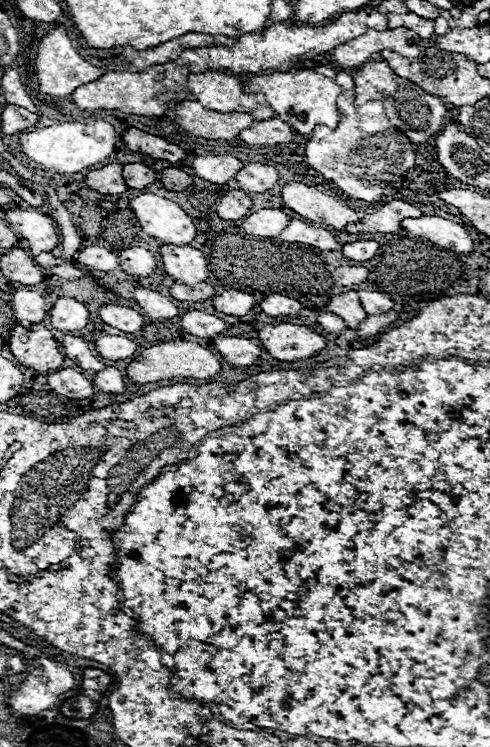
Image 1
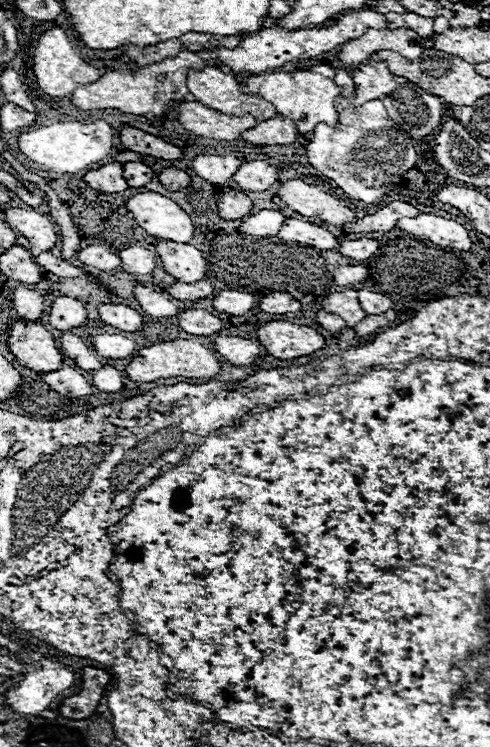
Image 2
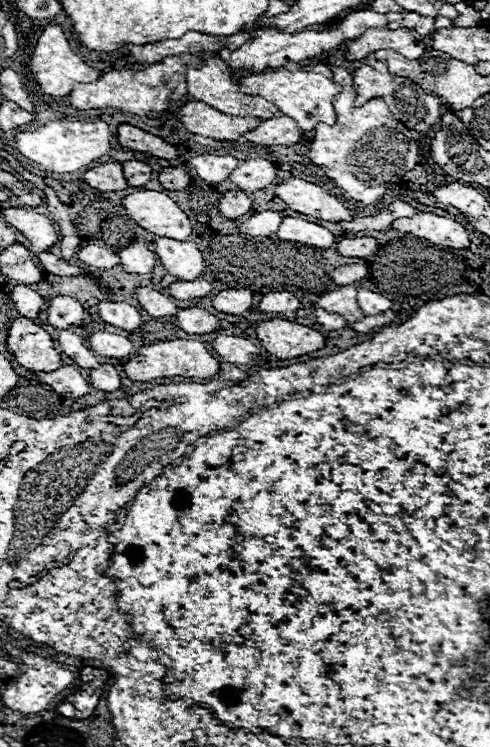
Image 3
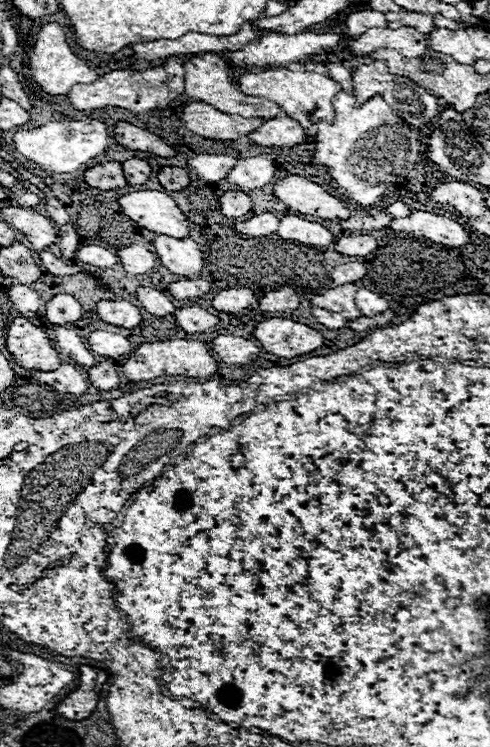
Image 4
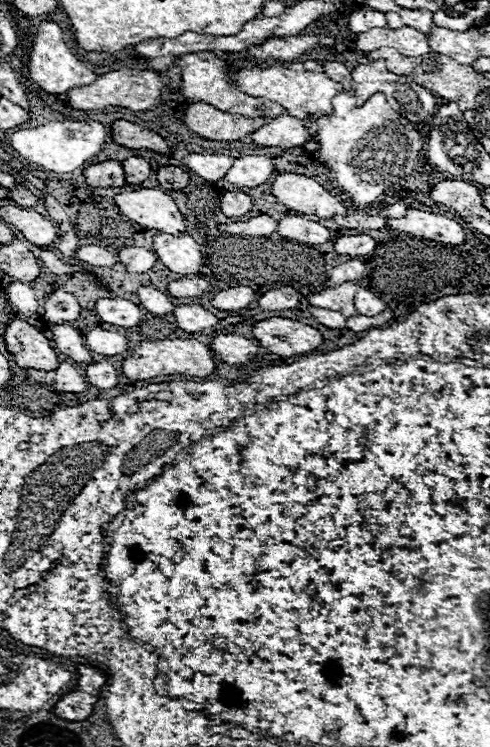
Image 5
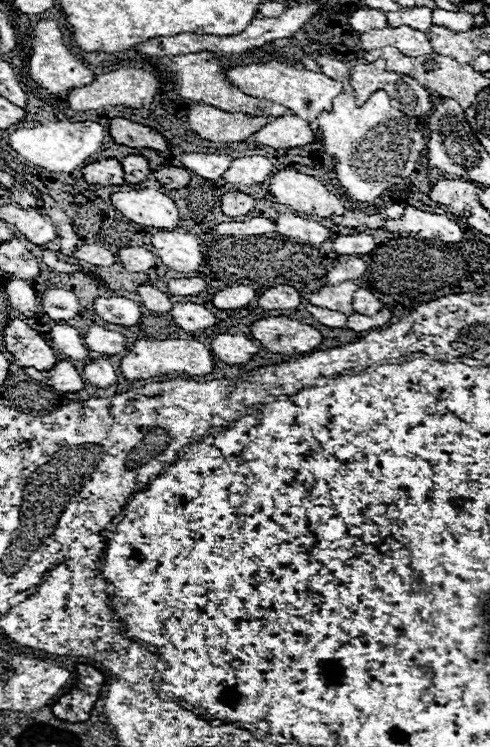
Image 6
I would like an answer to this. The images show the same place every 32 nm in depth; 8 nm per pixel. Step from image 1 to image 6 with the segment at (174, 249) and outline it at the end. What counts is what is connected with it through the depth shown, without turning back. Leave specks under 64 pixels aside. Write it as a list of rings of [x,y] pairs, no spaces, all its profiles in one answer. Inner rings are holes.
[[[158,230],[150,236],[150,240],[156,254],[168,268],[184,274],[198,270],[202,262],[202,252],[194,234],[184,230],[174,230],[174,232]]]

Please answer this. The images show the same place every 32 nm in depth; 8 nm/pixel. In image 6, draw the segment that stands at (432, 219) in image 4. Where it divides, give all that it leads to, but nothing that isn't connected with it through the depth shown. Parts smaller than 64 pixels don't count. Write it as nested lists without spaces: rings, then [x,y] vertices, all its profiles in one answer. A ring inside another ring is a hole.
[[[414,206],[404,208],[404,216],[398,220],[386,220],[382,226],[390,232],[412,232],[422,238],[440,240],[440,242],[460,242],[464,232],[456,222],[446,218],[444,214],[432,214],[418,210]]]

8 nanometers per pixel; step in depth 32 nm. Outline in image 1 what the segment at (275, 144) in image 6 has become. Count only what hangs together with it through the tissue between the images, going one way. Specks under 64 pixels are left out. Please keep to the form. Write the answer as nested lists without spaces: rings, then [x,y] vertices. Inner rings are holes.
[[[274,116],[262,122],[254,122],[250,128],[242,130],[238,138],[244,140],[246,144],[268,146],[268,144],[288,144],[294,140],[294,134],[296,130],[288,122]]]

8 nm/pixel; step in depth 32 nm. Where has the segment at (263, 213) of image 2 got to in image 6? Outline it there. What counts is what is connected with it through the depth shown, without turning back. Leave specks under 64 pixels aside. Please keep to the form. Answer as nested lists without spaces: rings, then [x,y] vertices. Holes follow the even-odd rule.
[[[264,216],[258,218],[250,218],[246,222],[222,222],[216,226],[216,232],[222,236],[264,236],[274,232],[276,224]]]

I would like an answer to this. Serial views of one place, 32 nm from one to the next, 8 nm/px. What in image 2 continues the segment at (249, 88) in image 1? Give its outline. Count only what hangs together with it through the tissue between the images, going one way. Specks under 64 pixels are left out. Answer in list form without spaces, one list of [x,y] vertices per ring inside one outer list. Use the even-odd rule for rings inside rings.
[[[296,70],[296,72],[264,72],[264,74],[252,74],[248,76],[242,84],[240,84],[242,92],[246,94],[262,94],[266,100],[270,100],[278,112],[290,120],[294,120],[298,124],[298,130],[302,134],[312,132],[316,124],[324,122],[334,126],[338,122],[338,112],[334,108],[334,100],[336,96],[342,92],[342,88],[338,84],[334,84],[334,80],[310,72],[310,70]]]

